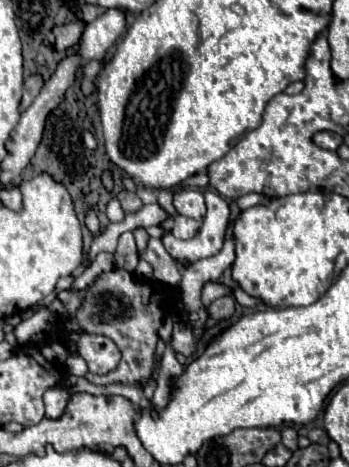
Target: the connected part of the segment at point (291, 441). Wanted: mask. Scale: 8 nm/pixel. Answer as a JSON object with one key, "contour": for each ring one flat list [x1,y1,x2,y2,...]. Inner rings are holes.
{"contour":[[284,427,284,429,282,429,282,443,284,443,290,451,296,451,296,449,298,449,298,435,296,435,296,429,294,429,294,427]]}

